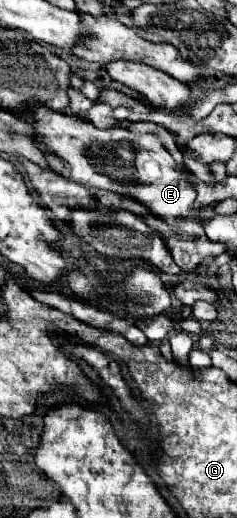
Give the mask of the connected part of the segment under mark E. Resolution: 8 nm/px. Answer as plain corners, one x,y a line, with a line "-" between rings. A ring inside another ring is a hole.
35,105
35,109
29,111
31,119
35,121
39,143
43,145
43,151
47,151
47,159
55,173
91,189
105,189
123,197
129,195
167,225
181,221
181,215
191,219
193,215
199,215
199,223
205,225
213,215
217,215
215,207
219,203
209,203
195,209
197,191
189,181
193,173
171,157
155,133
135,135
127,127
113,127
103,131
93,123
77,119
71,111
61,113
43,105

